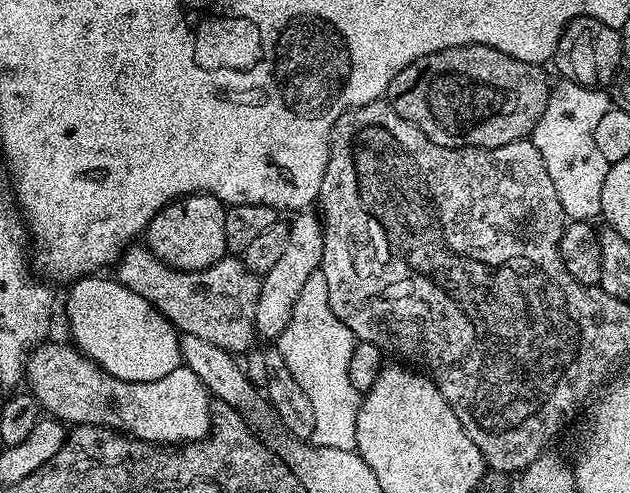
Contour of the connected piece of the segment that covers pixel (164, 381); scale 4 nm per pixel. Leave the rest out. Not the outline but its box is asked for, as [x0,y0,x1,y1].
[24,341,212,448]

